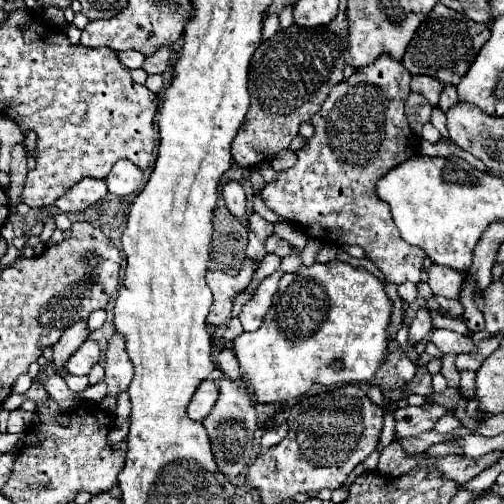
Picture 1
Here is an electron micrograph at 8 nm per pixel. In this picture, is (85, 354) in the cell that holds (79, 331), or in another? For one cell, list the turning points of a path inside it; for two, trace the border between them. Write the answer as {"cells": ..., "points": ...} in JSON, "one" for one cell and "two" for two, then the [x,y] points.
{"cells":"two","points":[[64,368],[69,356],[72,356],[72,353],[89,338]]}

